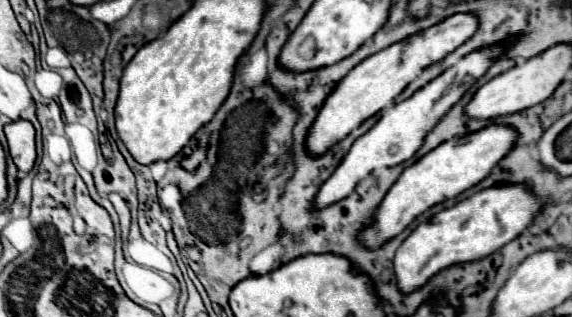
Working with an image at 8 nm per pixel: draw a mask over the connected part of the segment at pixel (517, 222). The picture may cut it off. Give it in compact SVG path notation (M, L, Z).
M493 186L491 190L481 190L479 194L469 196L457 206L441 210L429 222L419 224L395 252L393 270L399 292L409 294L423 288L439 270L453 264L487 258L527 230L537 214L539 202L535 202L523 186Z

